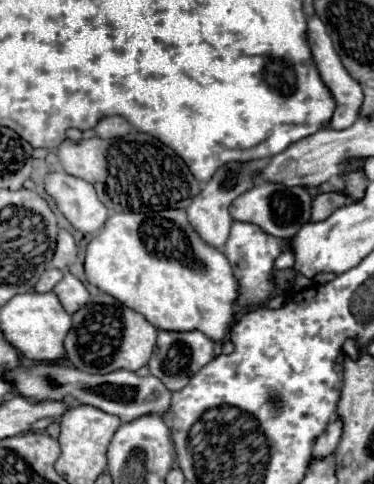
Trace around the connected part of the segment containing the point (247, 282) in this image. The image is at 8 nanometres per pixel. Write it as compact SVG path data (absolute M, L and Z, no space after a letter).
M233 222L231 224L231 232L225 244L225 256L231 262L231 266L237 266L233 270L235 280L237 280L237 300L235 306L261 306L267 302L267 298L271 296L273 288L275 288L275 280L273 280L273 264L277 260L277 256L281 252L285 252L287 244L283 238L275 238L267 232L263 232L259 226L255 224L247 224L247 222Z

